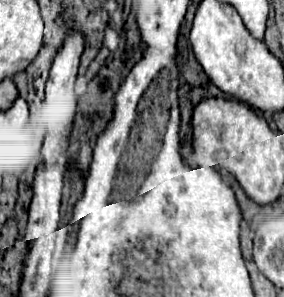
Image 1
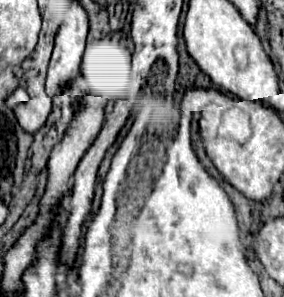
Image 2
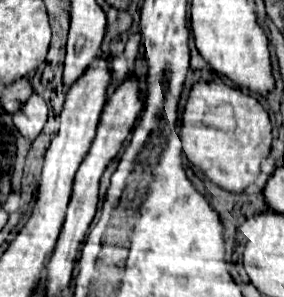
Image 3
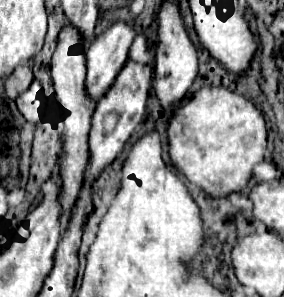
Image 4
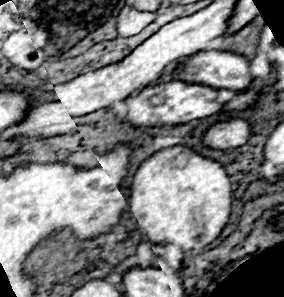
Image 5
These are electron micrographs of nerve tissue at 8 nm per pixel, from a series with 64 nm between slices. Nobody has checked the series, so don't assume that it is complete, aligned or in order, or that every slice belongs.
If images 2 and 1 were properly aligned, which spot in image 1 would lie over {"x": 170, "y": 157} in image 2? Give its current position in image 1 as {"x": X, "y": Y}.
{"x": 151, "y": 169}

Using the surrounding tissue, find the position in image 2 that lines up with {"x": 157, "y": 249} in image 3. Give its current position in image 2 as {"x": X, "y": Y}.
{"x": 163, "y": 238}

